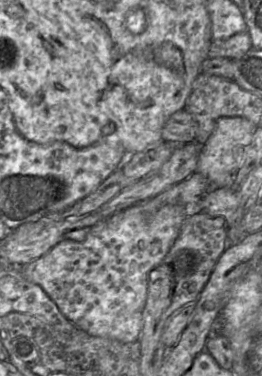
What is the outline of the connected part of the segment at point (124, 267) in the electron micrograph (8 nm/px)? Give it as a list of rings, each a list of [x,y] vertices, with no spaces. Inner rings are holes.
[[[135,204],[100,222],[83,241],[62,241],[44,256],[21,267],[21,270],[28,281],[38,284],[46,292],[60,312],[76,327],[92,336],[114,339],[136,349],[142,328],[149,273],[162,262],[188,215],[187,208],[181,205],[170,204],[157,211],[147,211],[143,205]]]

